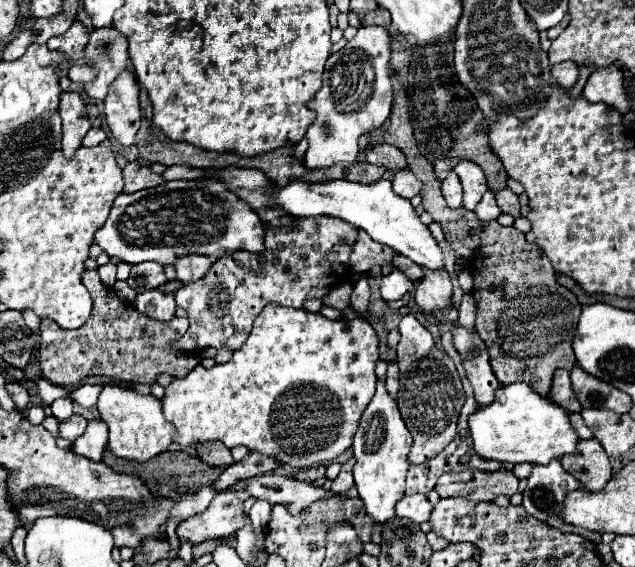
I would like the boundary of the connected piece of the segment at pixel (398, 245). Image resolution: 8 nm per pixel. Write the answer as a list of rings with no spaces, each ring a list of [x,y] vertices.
[[[388,179],[376,181],[370,185],[360,185],[352,181],[332,181],[332,183],[300,183],[292,181],[288,187],[272,185],[272,203],[292,213],[294,217],[316,217],[328,215],[338,217],[354,227],[364,229],[376,243],[392,247],[396,253],[410,257],[414,263],[436,269],[442,267],[442,249],[434,241],[428,227],[414,213],[414,207],[408,199],[402,199],[392,191],[392,183]]]

